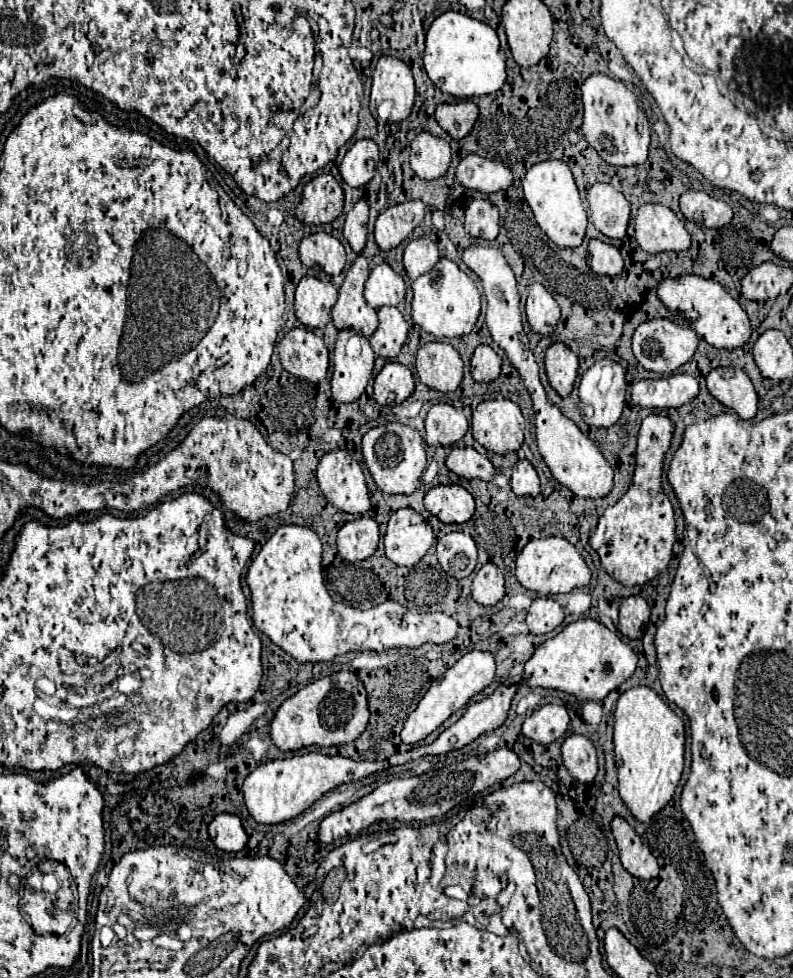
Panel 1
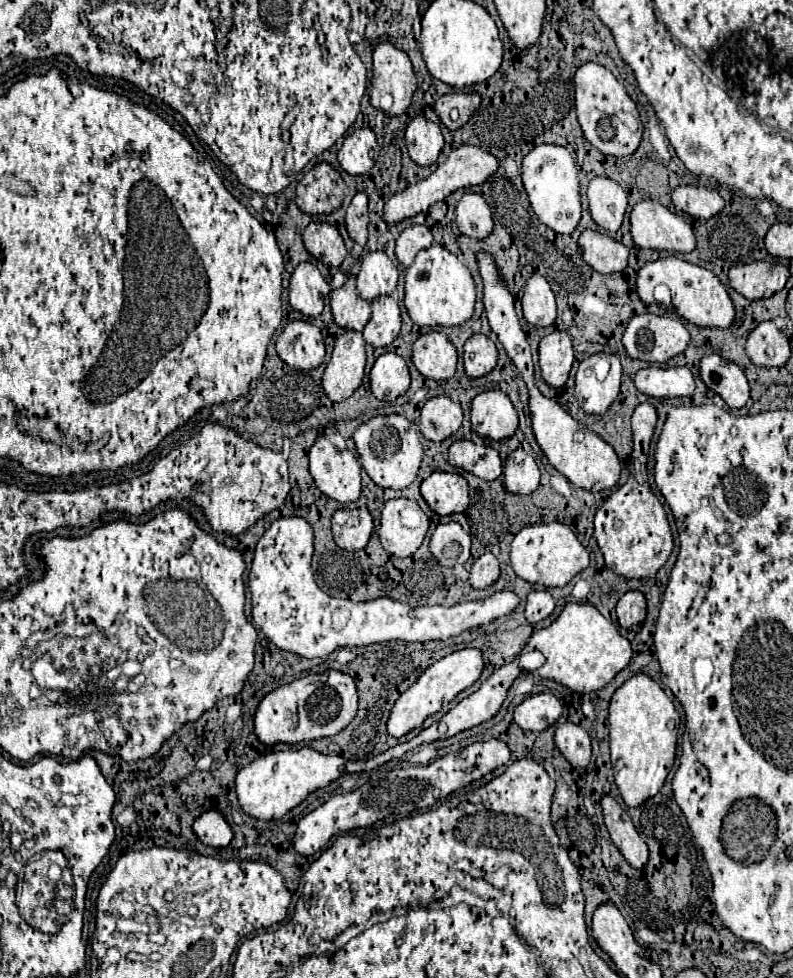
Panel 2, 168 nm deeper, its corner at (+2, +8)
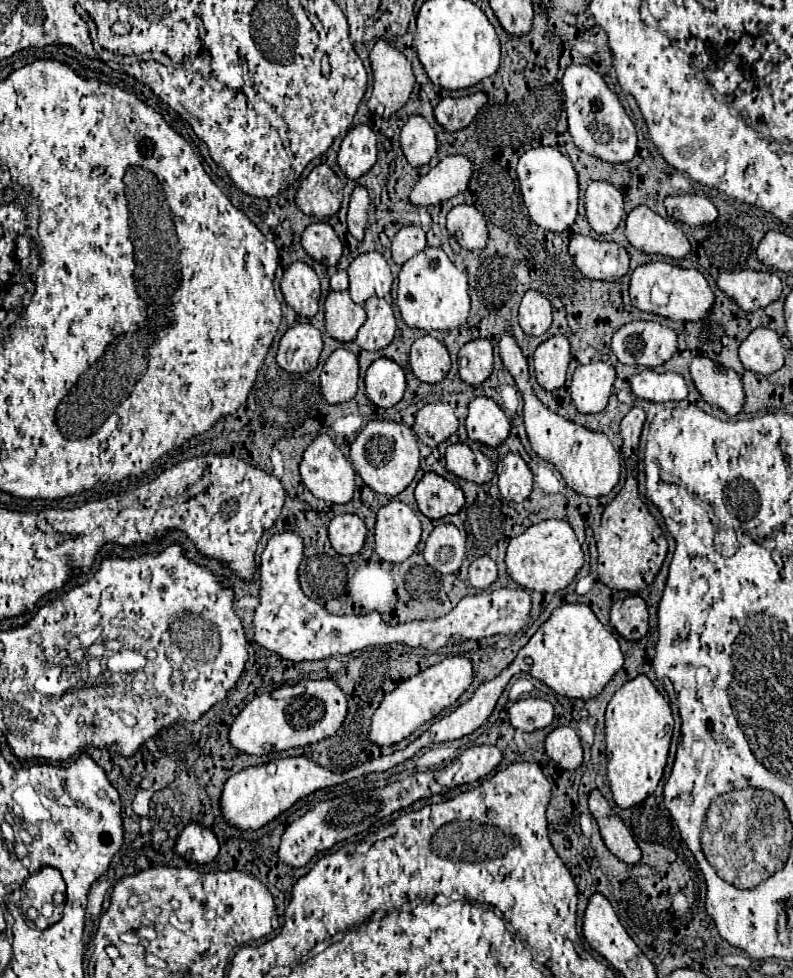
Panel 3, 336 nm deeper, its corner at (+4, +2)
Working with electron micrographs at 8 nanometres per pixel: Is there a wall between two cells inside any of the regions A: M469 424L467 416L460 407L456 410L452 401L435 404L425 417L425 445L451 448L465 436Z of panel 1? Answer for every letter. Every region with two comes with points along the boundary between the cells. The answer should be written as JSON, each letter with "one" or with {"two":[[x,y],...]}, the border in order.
{"A":"one"}

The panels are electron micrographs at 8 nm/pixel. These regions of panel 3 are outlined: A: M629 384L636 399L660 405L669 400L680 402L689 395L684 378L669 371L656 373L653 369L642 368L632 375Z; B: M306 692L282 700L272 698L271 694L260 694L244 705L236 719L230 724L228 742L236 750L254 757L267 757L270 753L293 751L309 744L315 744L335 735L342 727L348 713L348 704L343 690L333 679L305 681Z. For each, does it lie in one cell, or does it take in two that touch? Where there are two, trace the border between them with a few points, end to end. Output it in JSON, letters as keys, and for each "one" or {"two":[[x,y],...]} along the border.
{"A":"one","B":"one"}

